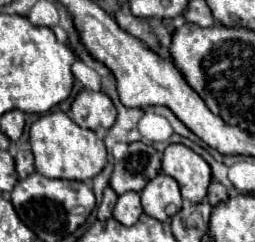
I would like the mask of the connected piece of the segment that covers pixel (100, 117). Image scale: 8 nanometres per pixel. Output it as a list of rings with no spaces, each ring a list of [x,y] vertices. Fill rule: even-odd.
[[[82,89],[72,101],[72,119],[86,129],[110,129],[116,121],[116,107],[102,91]]]

